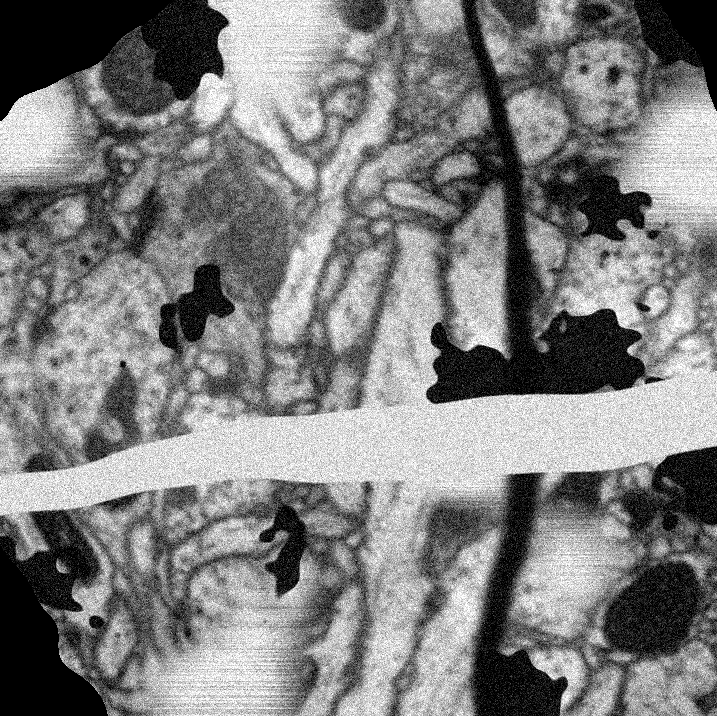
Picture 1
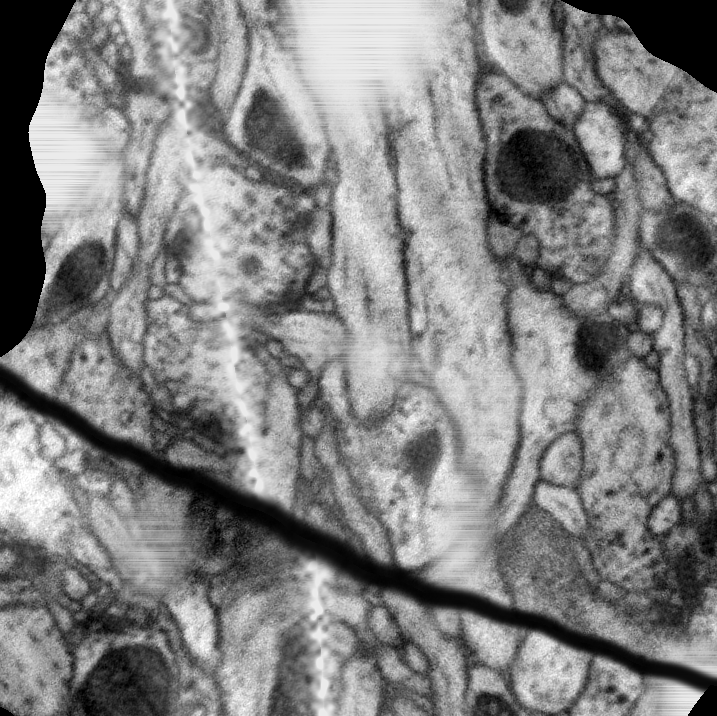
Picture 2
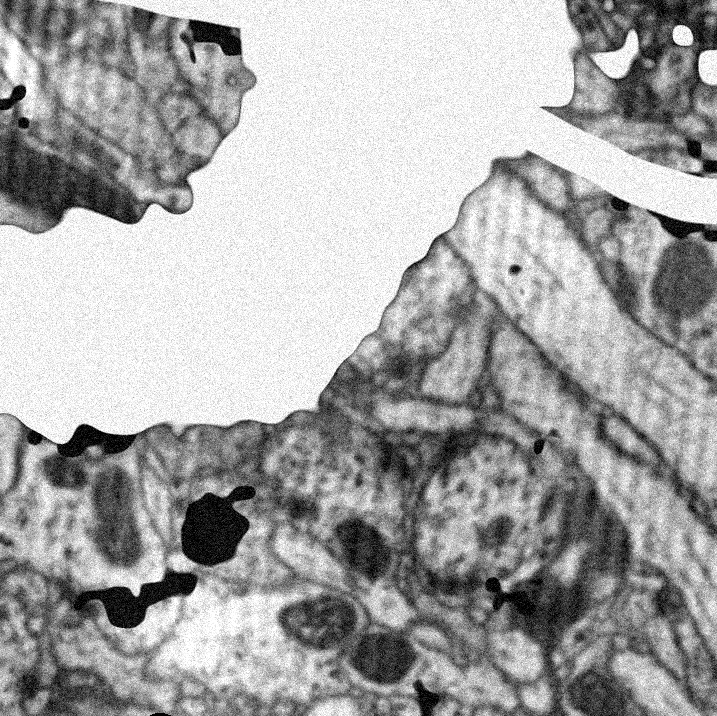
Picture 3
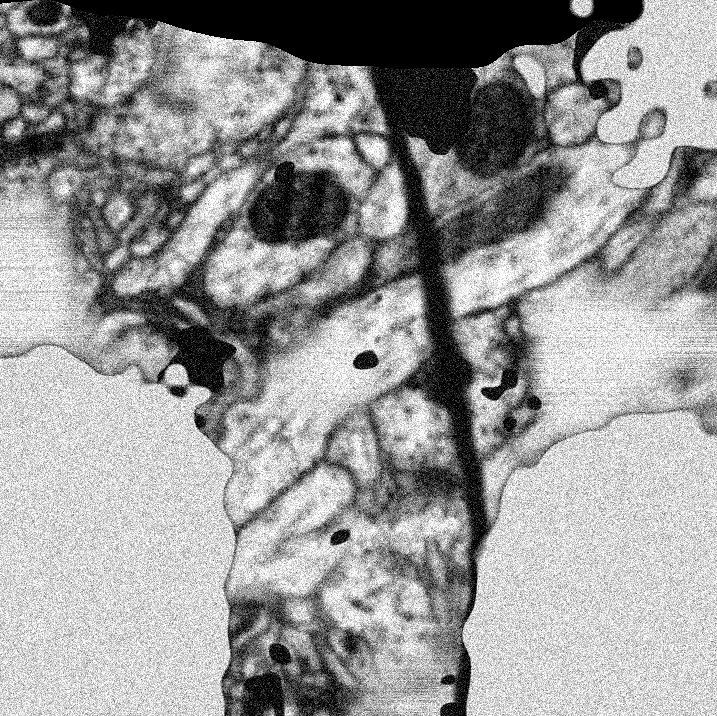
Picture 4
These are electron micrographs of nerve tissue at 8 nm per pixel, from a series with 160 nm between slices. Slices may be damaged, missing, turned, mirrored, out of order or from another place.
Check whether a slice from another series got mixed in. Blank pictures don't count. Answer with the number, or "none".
none

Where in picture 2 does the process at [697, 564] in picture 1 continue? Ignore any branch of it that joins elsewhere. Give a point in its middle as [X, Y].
[682, 240]

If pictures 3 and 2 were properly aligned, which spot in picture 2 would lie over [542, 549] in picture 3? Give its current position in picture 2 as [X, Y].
[254, 154]

